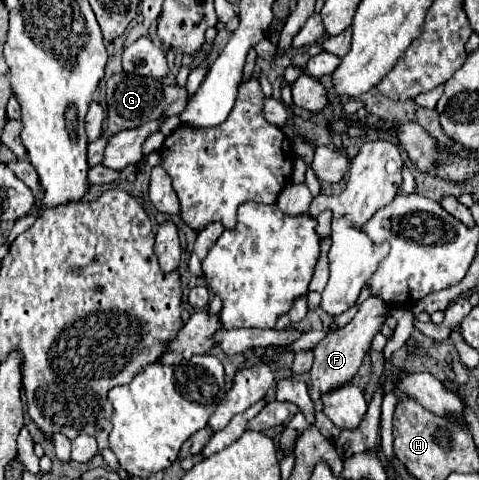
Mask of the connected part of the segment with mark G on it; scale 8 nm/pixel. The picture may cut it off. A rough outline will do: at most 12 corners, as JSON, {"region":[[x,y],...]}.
{"region":[[118,73],[106,81],[108,129],[88,145],[102,163],[108,139],[180,115],[186,87]]}

